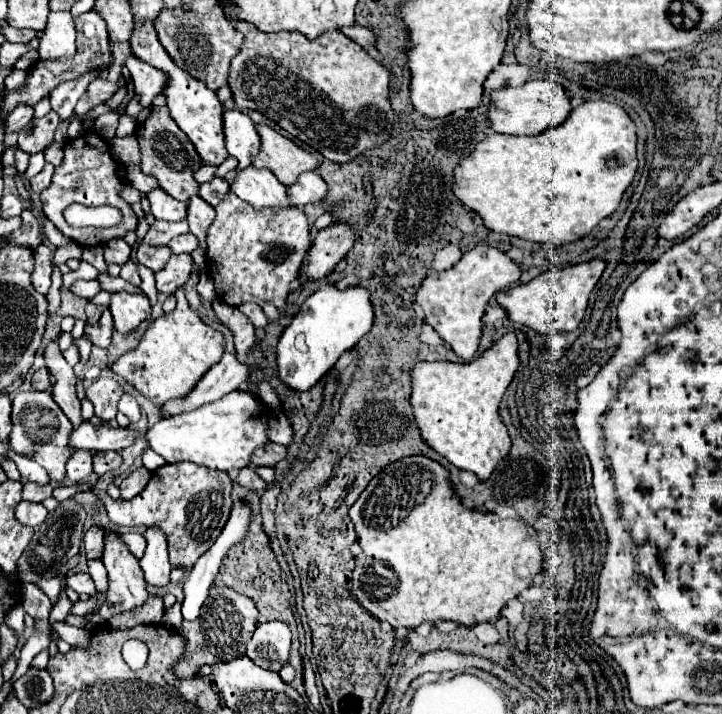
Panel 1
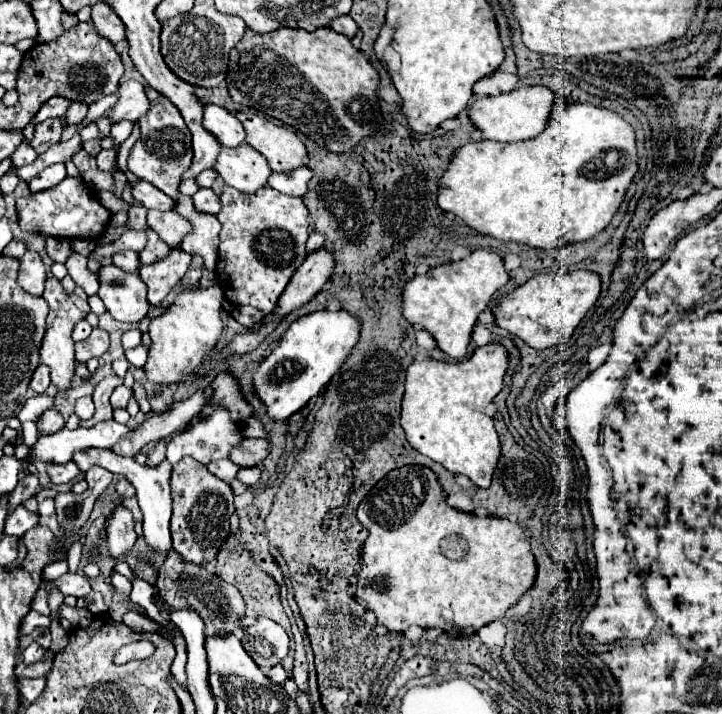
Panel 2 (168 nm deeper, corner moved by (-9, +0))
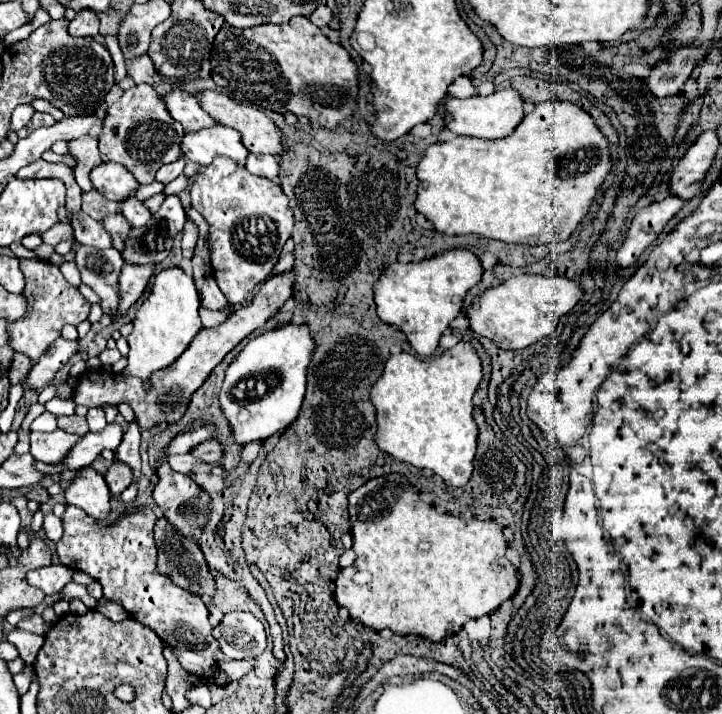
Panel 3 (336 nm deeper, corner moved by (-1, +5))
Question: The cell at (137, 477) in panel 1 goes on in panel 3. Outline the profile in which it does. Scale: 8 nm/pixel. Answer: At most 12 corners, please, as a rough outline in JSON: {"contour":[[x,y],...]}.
{"contour":[[113,462],[105,482],[113,496],[131,484],[131,468]]}

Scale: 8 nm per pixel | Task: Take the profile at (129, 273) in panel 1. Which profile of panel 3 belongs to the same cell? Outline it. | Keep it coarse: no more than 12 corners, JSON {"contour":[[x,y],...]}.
{"contour":[[85,212],[71,218],[73,238],[99,250],[111,248],[111,238],[99,220]]}

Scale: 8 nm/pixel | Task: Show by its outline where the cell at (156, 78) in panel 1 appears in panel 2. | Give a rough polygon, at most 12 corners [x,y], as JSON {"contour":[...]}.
{"contour":[[121,83],[119,101],[105,115],[137,121],[151,105],[147,87]]}

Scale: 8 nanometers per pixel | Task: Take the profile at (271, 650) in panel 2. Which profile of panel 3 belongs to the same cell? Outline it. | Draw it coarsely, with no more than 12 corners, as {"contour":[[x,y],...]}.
{"contour":[[247,612],[225,614],[213,628],[231,660],[253,660],[267,644]]}

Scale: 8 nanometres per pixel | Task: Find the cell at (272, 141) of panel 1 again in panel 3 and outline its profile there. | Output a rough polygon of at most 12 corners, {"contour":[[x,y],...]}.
{"contour":[[215,90],[197,94],[217,122],[237,128],[253,154],[281,154],[281,134],[261,110]]}

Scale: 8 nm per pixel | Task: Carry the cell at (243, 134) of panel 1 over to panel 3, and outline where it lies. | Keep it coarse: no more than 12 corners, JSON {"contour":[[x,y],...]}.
{"contour":[[189,92],[163,96],[171,118],[185,132],[215,124]]}

